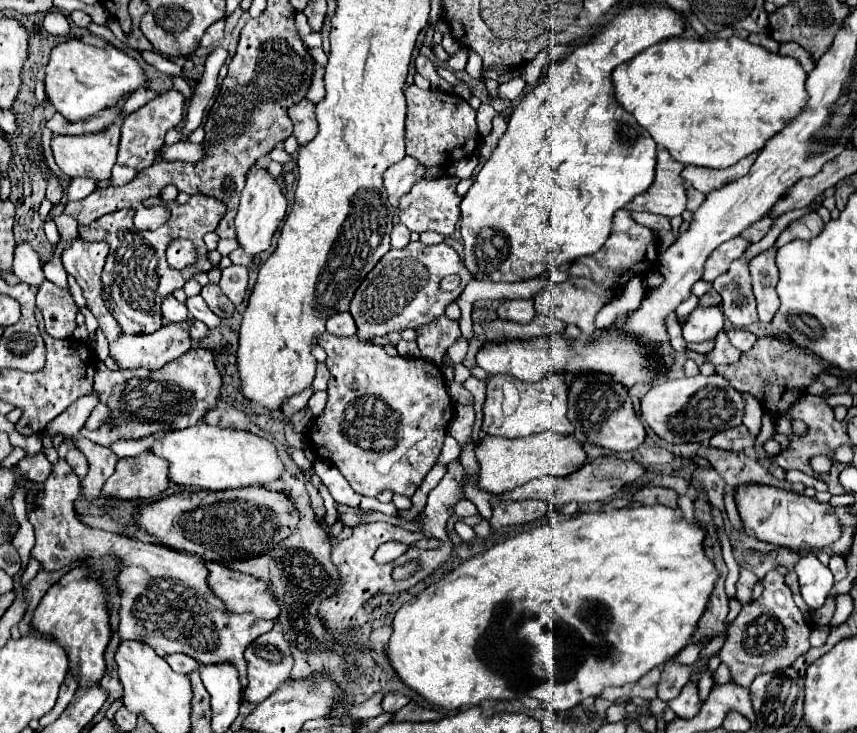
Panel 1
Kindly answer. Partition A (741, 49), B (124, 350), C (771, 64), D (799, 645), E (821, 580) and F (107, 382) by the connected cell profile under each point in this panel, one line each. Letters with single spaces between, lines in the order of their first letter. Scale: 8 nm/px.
A C
B
D
E
F

